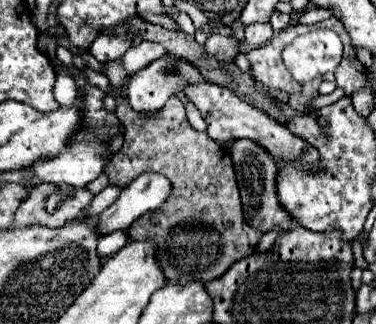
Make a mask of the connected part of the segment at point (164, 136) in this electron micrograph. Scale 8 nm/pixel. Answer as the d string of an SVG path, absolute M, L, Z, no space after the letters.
M115 95L115 99L119 101L117 117L125 125L125 143L105 167L109 183L127 187L147 171L161 173L171 181L167 201L159 209L141 215L127 229L127 237L131 241L153 241L155 259L167 283L187 285L189 281L209 283L219 279L233 263L249 257L263 235L243 221L231 153L217 145L207 133L199 133L189 125L185 107L177 97L171 97L159 115L149 119L137 115L127 99L119 95Z

